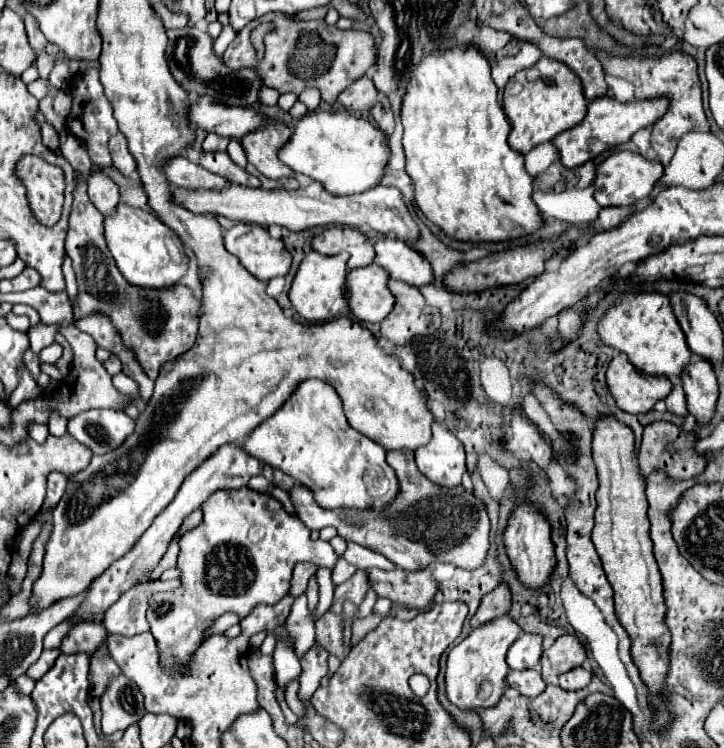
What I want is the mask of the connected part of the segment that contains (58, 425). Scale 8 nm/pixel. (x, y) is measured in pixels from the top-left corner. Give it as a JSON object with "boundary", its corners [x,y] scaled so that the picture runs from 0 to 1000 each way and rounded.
{"boundary":[[[75,551],[75,553],[69,553],[69,559],[66,559],[66,575],[69,575],[69,580],[75,580],[75,583],[88,583],[91,580],[91,559],[86,559],[80,551]]]}

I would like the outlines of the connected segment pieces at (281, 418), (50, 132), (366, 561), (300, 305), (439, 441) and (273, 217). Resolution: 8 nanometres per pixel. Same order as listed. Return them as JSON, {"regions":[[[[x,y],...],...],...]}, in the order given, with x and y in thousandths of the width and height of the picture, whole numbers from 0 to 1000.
{"regions":[[[[420,508],[406,532],[340,586],[337,599],[423,650],[448,682],[530,682],[552,658],[550,639],[533,620],[533,602],[478,564],[472,535],[445,508]]],[[[55,147],[47,152],[47,160],[55,166],[58,190],[61,190],[72,203],[77,203],[77,201],[80,201],[80,176],[75,174],[75,168],[61,158],[61,152],[58,152]]],[[[478,725],[478,730],[481,733],[478,733],[478,738],[475,738],[472,746],[478,751],[500,759],[500,762],[508,762],[508,759],[539,762],[539,759],[544,759],[544,754],[536,746],[530,746],[528,741],[522,741],[522,738],[511,735],[511,733],[503,733],[503,730],[492,727],[492,725]]],[[[428,337],[412,364],[409,372],[403,377],[403,385],[398,390],[403,409],[409,412],[409,417],[425,428],[425,430],[445,430],[445,428],[459,428],[461,422],[467,422],[470,417],[475,417],[481,412],[478,396],[475,396],[475,382],[478,382],[478,358],[481,350],[481,340],[467,340],[467,342],[445,342],[439,337]]],[[[605,564],[597,570],[597,580],[597,588],[572,604],[580,631],[605,650],[635,650],[644,634],[641,596]]],[[[431,243],[423,251],[412,254],[365,254],[365,251],[340,251],[340,249],[315,249],[309,254],[240,254],[240,265],[254,278],[271,286],[298,286],[312,289],[326,297],[345,297],[359,302],[392,302],[403,310],[417,310],[434,302],[483,302],[483,305],[508,305],[525,313],[544,310],[547,318],[572,324],[580,318],[580,305],[572,297],[564,275],[555,267],[555,257],[550,251],[517,249],[503,259],[489,262],[461,262],[442,243]]]]}

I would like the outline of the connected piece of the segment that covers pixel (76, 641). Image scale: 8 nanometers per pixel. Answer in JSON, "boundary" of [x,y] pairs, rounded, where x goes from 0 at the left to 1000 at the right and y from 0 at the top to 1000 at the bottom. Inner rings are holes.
{"boundary":[[[122,832],[122,834],[110,834],[105,837],[94,853],[88,853],[83,869],[88,874],[130,874],[141,858],[149,853],[149,842],[141,837],[141,834],[133,834],[133,832]]]}

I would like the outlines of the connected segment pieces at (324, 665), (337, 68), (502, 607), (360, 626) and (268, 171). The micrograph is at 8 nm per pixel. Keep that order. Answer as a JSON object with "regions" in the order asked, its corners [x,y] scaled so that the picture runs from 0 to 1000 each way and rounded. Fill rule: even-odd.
{"regions":[[[[434,861],[417,880],[417,901],[414,901],[414,920],[412,924],[412,933],[417,940],[423,940],[441,918],[442,910],[450,898],[453,898],[453,877],[456,872],[448,869],[445,864]]],[[[370,19],[359,27],[390,27],[381,32],[378,43],[370,43],[365,48],[365,80],[356,83],[351,61],[345,59],[345,43],[356,32],[356,27],[345,29],[345,35],[337,35],[326,45],[320,59],[312,64],[307,80],[323,94],[356,88],[356,99],[362,99],[362,112],[384,123],[414,126],[423,118],[439,118],[445,134],[459,139],[472,120],[478,120],[489,107],[503,102],[519,83],[519,59],[514,56],[514,48],[508,43],[470,40],[464,35],[453,35],[445,24],[406,27],[403,19]]],[[[685,783],[677,794],[671,794],[671,799],[666,799],[666,805],[660,810],[660,821],[655,821],[649,834],[652,834],[652,840],[669,837],[671,832],[691,826],[702,816],[704,816],[704,791],[699,783]]],[[[508,824],[503,829],[492,829],[486,834],[486,856],[483,856],[483,861],[492,864],[508,845],[514,845],[525,834],[525,829],[528,829],[525,824]]],[[[367,166],[365,171],[340,179],[331,190],[343,206],[345,219],[351,219],[370,238],[403,238],[406,227],[390,222],[384,214],[384,201],[390,201],[390,190],[401,182],[401,171],[390,166]]]]}

